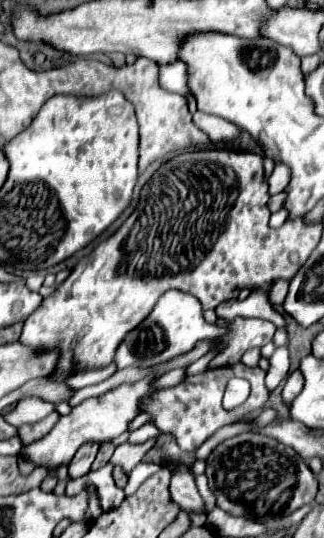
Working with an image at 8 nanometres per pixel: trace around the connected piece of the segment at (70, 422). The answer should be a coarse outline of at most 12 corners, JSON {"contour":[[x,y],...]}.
{"contour":[[152,378],[88,398],[20,452],[34,466],[70,464],[86,442],[128,430]]}

